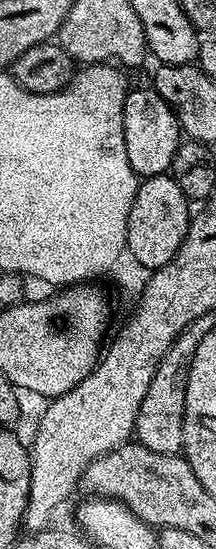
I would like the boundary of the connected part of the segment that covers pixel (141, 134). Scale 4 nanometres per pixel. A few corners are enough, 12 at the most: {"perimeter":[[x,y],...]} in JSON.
{"perimeter":[[152,87],[123,106],[127,162],[138,177],[166,175],[183,133]]}

